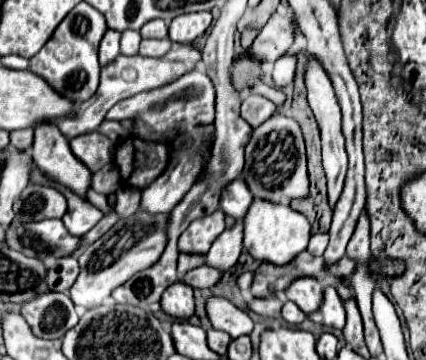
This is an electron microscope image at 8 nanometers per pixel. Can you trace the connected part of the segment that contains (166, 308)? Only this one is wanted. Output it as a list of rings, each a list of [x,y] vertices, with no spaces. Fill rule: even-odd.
[[[173,283],[165,289],[161,297],[161,309],[173,319],[189,319],[195,313],[195,301],[193,301],[193,289],[185,287],[183,283]]]

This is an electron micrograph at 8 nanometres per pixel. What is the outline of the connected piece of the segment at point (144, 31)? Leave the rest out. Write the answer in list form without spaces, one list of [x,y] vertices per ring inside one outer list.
[[[153,19],[141,27],[141,37],[143,39],[165,39],[167,37],[167,25],[163,19]]]

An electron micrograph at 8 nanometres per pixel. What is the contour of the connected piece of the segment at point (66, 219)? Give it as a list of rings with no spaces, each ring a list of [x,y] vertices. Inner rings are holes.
[[[57,187],[63,195],[67,195],[67,203],[69,203],[69,209],[67,213],[63,215],[63,223],[65,223],[65,229],[69,231],[69,235],[73,237],[81,237],[85,235],[91,227],[95,227],[95,223],[103,217],[103,213],[91,205],[89,201],[85,199],[79,199],[77,195],[65,191],[63,187]]]

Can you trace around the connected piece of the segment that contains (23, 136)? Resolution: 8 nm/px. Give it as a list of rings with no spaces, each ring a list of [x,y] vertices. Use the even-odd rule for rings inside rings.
[[[17,129],[17,131],[11,131],[11,145],[13,145],[13,147],[29,149],[31,143],[33,143],[33,131],[31,131],[31,129]]]

